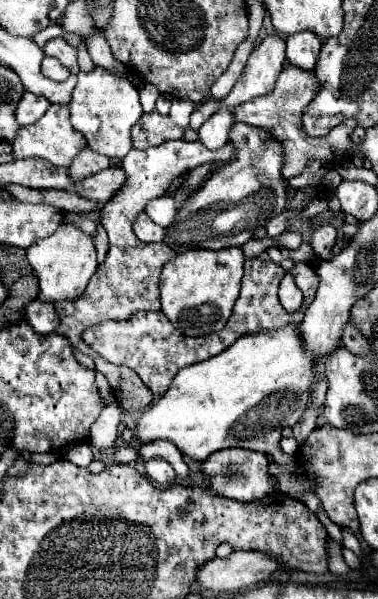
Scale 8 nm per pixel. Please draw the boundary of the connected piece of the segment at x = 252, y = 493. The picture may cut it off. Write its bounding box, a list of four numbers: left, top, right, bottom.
[203,448,271,500]

